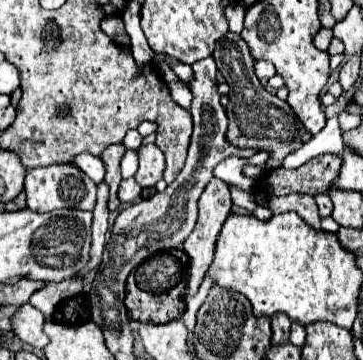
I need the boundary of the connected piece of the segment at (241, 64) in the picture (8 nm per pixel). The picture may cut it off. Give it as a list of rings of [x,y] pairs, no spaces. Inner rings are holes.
[[[227,32],[213,52],[213,60],[229,84],[229,104],[227,104],[227,142],[235,148],[255,148],[255,150],[269,150],[271,158],[267,162],[267,168],[279,168],[287,152],[299,148],[303,142],[297,138],[305,134],[301,124],[297,124],[297,118],[293,116],[293,110],[287,102],[279,100],[275,94],[267,92],[265,86],[259,82],[259,78],[253,72],[253,56],[249,52],[249,46],[243,42],[239,34]]]

